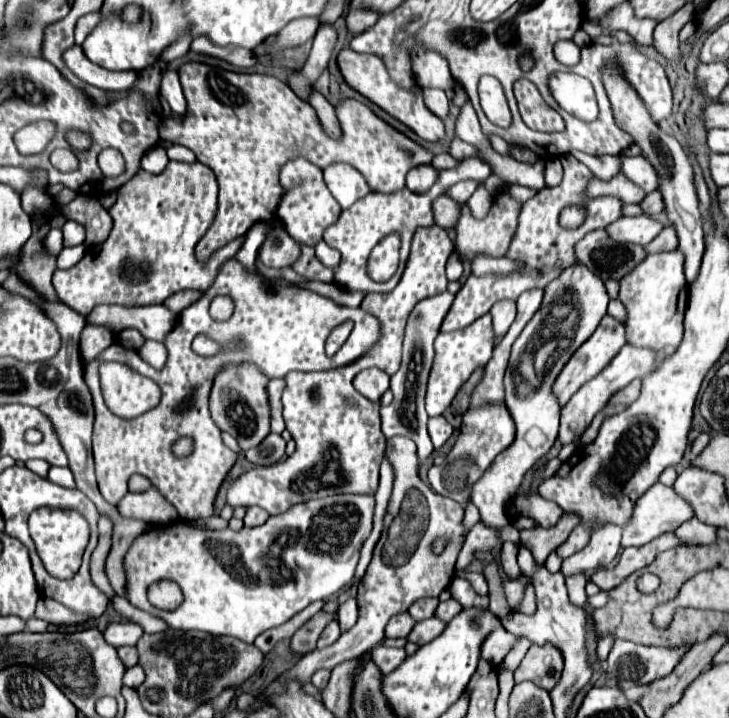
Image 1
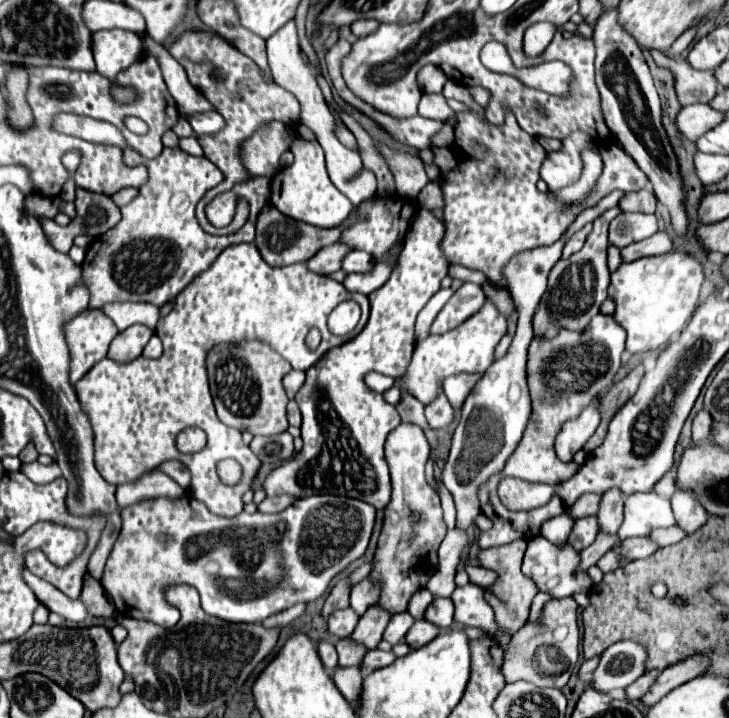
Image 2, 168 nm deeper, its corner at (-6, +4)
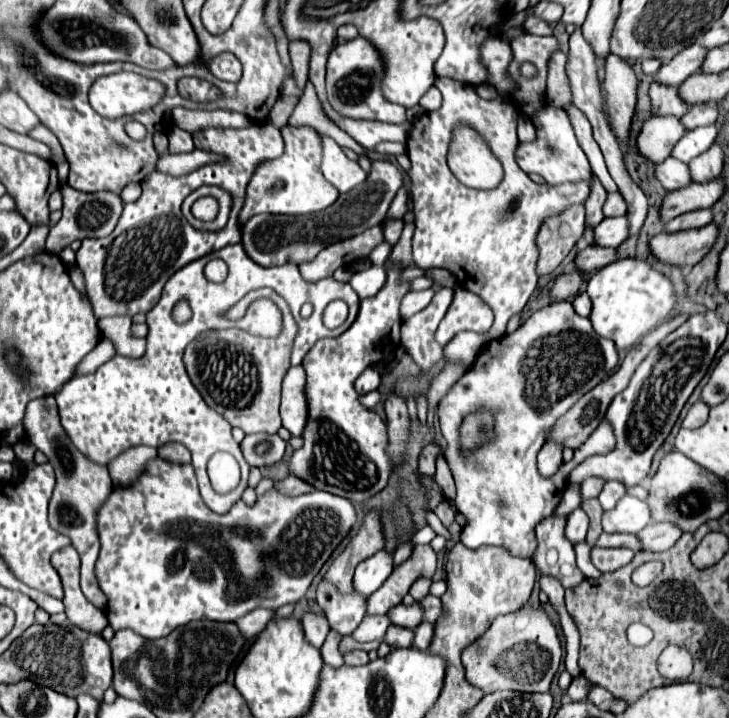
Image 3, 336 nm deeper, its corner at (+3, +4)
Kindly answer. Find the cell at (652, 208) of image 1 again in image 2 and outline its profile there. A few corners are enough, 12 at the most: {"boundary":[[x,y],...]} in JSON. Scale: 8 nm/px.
{"boundary":[[642,189],[626,193],[622,213],[654,213],[656,197]]}

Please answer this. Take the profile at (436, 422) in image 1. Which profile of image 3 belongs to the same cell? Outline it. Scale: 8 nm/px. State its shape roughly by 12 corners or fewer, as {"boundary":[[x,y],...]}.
{"boundary":[[443,287],[423,311],[403,321],[401,343],[427,373],[443,355],[433,335],[453,289]]}

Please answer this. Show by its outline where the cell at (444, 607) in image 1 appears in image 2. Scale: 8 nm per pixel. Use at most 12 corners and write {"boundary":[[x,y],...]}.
{"boundary":[[436,597],[424,619],[440,629],[454,623],[452,599]]}

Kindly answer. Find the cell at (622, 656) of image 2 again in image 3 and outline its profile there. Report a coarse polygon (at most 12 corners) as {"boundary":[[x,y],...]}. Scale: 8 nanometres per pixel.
{"boundary":[[579,675],[567,689],[571,701],[583,701],[587,697],[591,681]]}

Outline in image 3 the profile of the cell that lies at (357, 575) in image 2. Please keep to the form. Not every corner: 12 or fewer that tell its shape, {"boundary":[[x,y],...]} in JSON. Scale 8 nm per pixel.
{"boundary":[[407,542],[392,552],[393,565],[397,566],[412,553],[413,545]]}

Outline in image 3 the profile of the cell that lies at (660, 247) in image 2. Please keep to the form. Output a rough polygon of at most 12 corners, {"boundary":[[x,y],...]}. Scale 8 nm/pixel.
{"boundary":[[585,247],[575,257],[579,269],[597,271],[617,261],[619,249]]}

